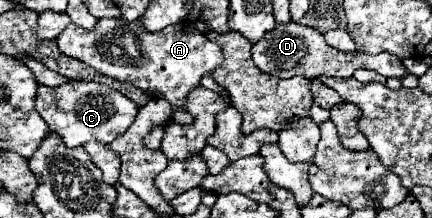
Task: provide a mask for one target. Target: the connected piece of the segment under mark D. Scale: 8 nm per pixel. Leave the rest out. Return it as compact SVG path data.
M288 22L288 24L276 24L274 30L266 32L266 36L252 46L252 60L254 64L276 78L292 78L292 76L304 76L304 78L316 78L316 76L336 76L336 78L350 78L358 68L374 70L382 76L390 78L406 78L408 70L404 68L402 60L394 54L380 52L380 54L366 54L366 52L340 52L336 48L330 48L324 42L324 36L308 26Z

